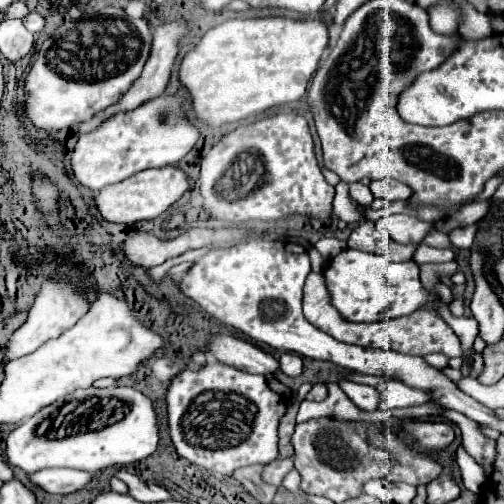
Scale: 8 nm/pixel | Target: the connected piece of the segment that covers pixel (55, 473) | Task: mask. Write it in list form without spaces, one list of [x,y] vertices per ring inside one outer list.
[[[40,469],[30,473],[28,479],[34,487],[40,487],[46,493],[74,493],[84,489],[94,479],[94,473],[74,469]]]

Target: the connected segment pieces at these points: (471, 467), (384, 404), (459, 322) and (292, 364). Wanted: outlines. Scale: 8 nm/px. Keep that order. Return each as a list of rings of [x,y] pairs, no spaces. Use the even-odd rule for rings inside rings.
[[[460,445],[458,451],[456,451],[456,461],[458,461],[458,467],[460,467],[460,473],[462,473],[462,481],[464,481],[464,487],[472,493],[480,493],[484,481],[486,481],[486,475],[484,471],[478,467],[478,463],[464,451],[464,447]]]
[[[382,381],[376,385],[380,391],[380,409],[392,411],[396,407],[412,407],[412,405],[424,405],[430,401],[428,393],[412,389],[408,385],[402,385],[400,381]]]
[[[440,305],[440,309],[442,309],[444,321],[450,323],[452,329],[456,331],[456,335],[460,337],[466,361],[470,361],[470,359],[472,359],[472,357],[470,357],[470,347],[472,347],[472,343],[474,343],[474,337],[478,335],[478,321],[472,319],[472,317],[470,317],[470,319],[468,319],[468,317],[452,317],[450,311],[448,311],[448,307],[444,307],[444,305]]]
[[[282,353],[280,357],[280,369],[290,375],[290,377],[296,377],[302,373],[302,359],[300,355],[294,355],[294,353]]]

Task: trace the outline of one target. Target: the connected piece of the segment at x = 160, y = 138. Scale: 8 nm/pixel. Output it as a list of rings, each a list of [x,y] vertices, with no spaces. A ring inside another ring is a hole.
[[[162,95],[134,111],[118,113],[106,119],[96,131],[78,139],[72,151],[72,169],[78,185],[90,191],[100,191],[110,183],[124,181],[138,171],[176,165],[198,141],[200,131],[194,123],[184,119],[182,97]]]

